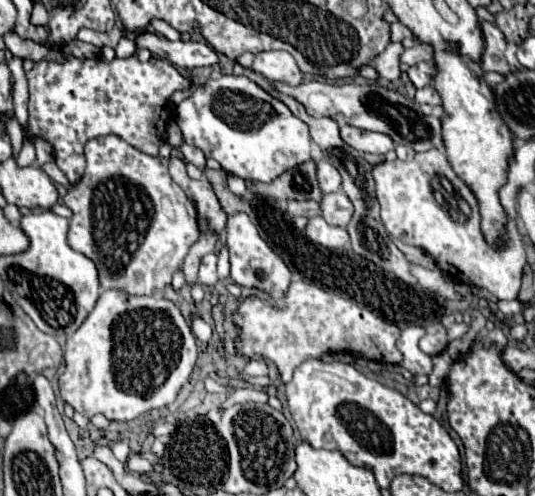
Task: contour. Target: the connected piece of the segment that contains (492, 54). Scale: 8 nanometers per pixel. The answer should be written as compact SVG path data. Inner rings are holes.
M480 21L480 29L482 29L482 37L484 37L484 51L480 55L480 67L484 71L496 71L496 73L510 73L516 71L516 67L510 67L504 59L504 49L506 49L506 41L502 31L488 21Z

